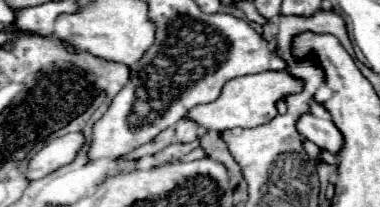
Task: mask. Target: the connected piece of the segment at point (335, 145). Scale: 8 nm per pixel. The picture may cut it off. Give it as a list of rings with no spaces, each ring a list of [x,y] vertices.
[[[304,114],[298,120],[298,132],[306,140],[314,142],[318,148],[328,150],[332,154],[338,154],[342,150],[342,146],[344,146],[344,136],[336,128],[336,124],[332,120],[316,118],[314,114]]]

